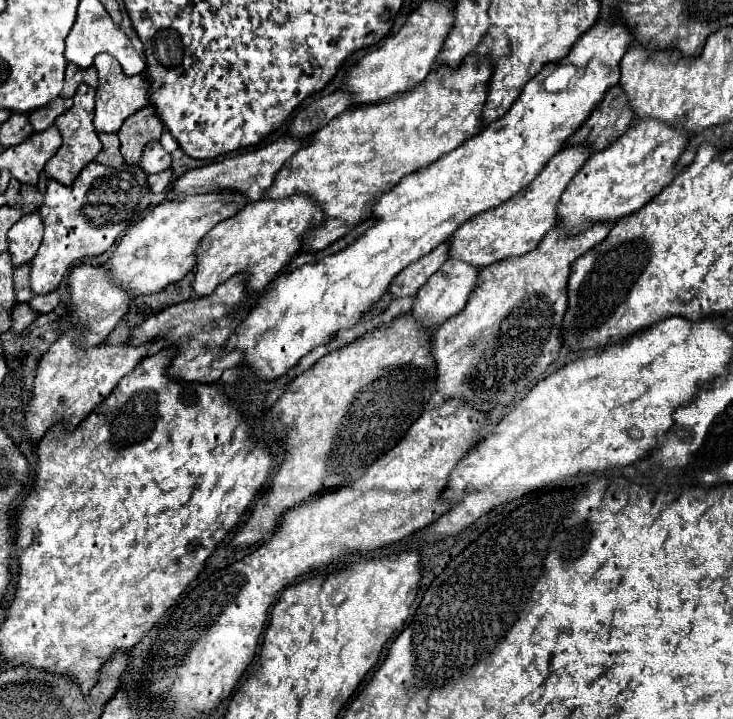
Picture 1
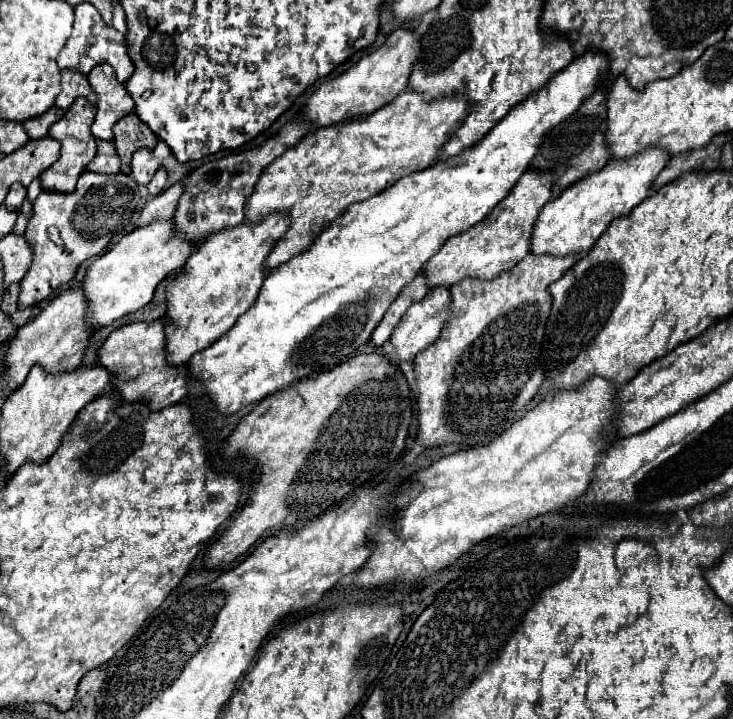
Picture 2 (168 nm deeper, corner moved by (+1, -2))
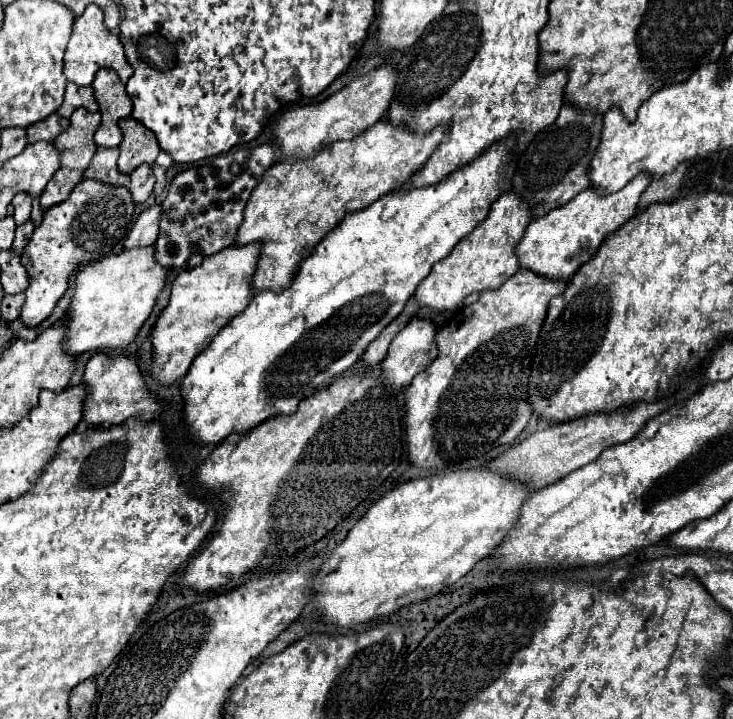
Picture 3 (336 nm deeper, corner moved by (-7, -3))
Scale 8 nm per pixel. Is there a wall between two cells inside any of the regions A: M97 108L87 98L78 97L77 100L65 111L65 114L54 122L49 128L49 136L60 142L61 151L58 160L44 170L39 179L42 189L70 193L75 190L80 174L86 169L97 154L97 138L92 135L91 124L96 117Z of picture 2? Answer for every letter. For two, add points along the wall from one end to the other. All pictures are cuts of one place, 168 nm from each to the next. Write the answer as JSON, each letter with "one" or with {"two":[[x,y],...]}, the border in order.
{"A":"one"}

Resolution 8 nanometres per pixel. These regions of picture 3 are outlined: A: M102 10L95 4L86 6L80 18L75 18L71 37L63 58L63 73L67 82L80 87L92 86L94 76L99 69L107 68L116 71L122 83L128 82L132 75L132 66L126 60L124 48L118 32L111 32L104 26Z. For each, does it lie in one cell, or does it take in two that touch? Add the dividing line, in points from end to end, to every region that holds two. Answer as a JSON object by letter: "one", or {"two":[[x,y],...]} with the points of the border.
{"A":"one"}

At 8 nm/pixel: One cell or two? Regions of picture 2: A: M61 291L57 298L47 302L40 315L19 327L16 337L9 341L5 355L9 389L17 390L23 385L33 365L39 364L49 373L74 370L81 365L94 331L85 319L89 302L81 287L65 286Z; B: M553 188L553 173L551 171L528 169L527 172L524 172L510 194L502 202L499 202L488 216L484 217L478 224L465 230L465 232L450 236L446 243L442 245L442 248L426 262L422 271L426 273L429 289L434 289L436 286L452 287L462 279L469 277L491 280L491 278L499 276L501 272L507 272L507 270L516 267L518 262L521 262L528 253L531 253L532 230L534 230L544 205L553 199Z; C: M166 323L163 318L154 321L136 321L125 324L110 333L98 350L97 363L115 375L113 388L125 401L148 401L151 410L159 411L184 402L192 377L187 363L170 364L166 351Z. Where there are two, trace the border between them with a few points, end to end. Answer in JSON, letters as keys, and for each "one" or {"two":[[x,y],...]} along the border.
{"A":"one","B":"one","C":"one"}

